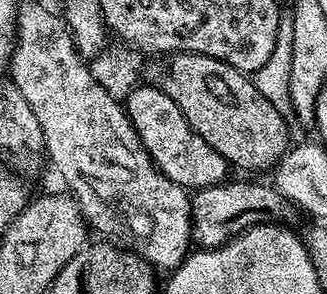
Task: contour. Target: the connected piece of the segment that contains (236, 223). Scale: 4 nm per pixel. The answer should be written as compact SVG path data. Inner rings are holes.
M228 180L215 186L206 186L190 195L193 242L204 250L216 250L251 226L271 224L283 220L289 209L287 199L282 198L270 184L259 182L234 182Z

